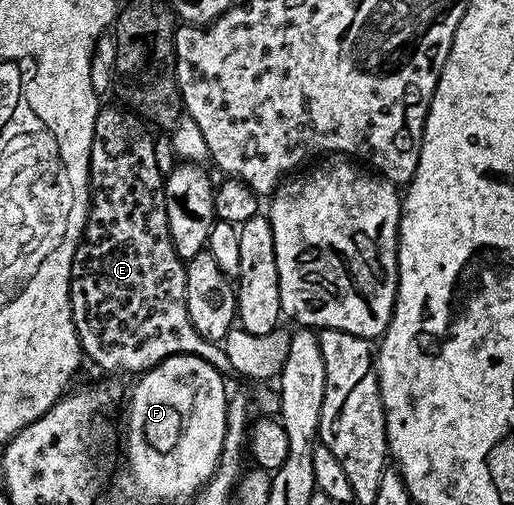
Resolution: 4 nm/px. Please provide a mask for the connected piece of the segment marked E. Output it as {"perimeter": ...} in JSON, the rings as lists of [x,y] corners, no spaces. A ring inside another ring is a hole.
{"perimeter":[[[122,104],[107,105],[99,109],[99,114],[93,127],[93,143],[91,144],[91,210],[87,213],[87,226],[84,227],[81,240],[75,245],[75,257],[71,261],[71,318],[79,332],[79,345],[83,348],[83,356],[89,362],[101,367],[105,371],[125,371],[134,375],[150,372],[154,366],[161,364],[170,357],[200,357],[205,359],[207,365],[214,367],[215,371],[225,377],[232,376],[234,369],[229,355],[223,350],[218,341],[210,341],[191,328],[189,307],[185,307],[185,275],[187,267],[182,257],[177,255],[173,241],[169,235],[169,219],[167,218],[167,196],[163,190],[165,175],[157,167],[155,154],[155,137],[138,113],[131,112]]]}

